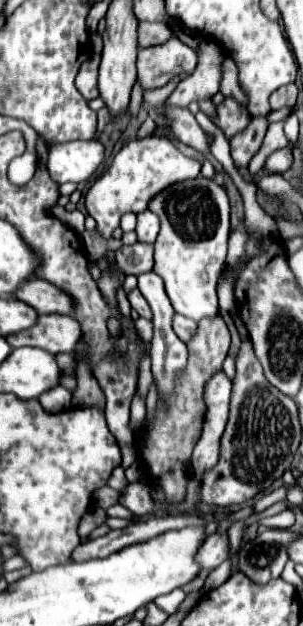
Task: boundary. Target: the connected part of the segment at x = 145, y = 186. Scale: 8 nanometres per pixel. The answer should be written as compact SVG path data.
M144 138L132 140L120 148L114 156L110 168L92 184L86 194L86 210L96 220L96 232L100 238L110 240L112 232L120 226L120 218L126 212L144 212L146 204L154 194L160 194L172 184L196 178L200 174L200 164L196 160L186 158L176 146L170 144L166 138Z

